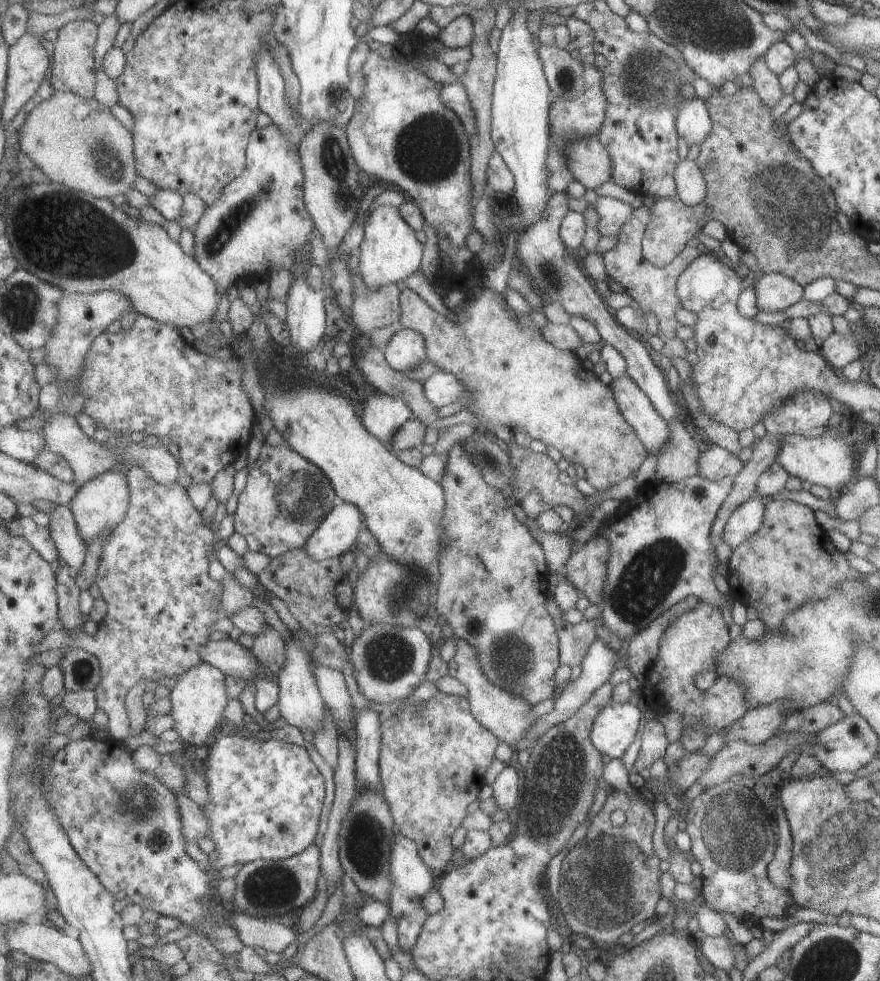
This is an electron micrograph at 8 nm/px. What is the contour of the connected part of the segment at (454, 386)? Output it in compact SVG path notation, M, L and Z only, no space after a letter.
M439 371L424 382L425 398L440 410L456 403L463 392L464 384L458 375Z

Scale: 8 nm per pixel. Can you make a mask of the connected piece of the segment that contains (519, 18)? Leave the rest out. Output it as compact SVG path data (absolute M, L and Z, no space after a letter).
M527 9L513 11L502 30L498 56L498 73L492 98L492 137L496 151L501 153L516 178L515 198L522 212L521 234L531 225L546 220L548 202L553 192L548 187L548 158L552 130L550 108L553 92L548 83L536 35L527 28Z

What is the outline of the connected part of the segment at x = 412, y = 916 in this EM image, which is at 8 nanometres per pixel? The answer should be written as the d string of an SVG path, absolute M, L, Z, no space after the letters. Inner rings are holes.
M399 832L392 842L392 853L389 863L390 879L392 887L390 892L390 907L398 924L400 947L411 953L418 944L419 935L422 933L426 920L430 914L425 910L423 897L427 896L435 886L433 876L437 873L421 858L418 844L407 838L407 835Z

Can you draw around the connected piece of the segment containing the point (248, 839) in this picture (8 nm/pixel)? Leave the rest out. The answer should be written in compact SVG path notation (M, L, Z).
M227 735L214 741L210 746L210 753L208 754L206 766L205 778L207 781L208 797L207 802L202 806L202 811L204 816L209 819L210 823L207 837L214 843L214 849L208 854L208 866L206 869L213 877L215 877L221 869L225 869L228 866L233 866L235 864L245 865L248 862L259 859L270 861L285 860L296 854L302 853L313 845L315 838L317 838L317 834L319 834L319 818L321 818L323 800L325 800L325 778L323 778L323 774L319 772L317 764L311 760L307 748L285 742L283 738L277 739L273 737L263 742L253 737L242 738L240 735Z

